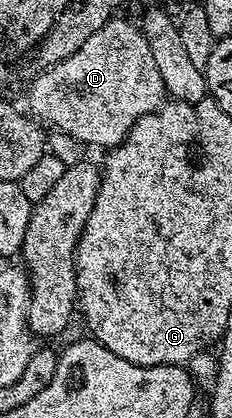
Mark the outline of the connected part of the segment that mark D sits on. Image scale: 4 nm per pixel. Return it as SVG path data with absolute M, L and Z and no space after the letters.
M114 18L108 20L71 58L63 58L54 68L46 68L36 73L33 85L29 88L28 115L36 118L42 125L70 136L84 146L94 144L97 148L108 150L125 141L131 126L140 116L146 116L161 107L167 93L165 83L159 74L159 66L155 66L155 58L151 58L149 39L141 33L140 27L129 20Z

